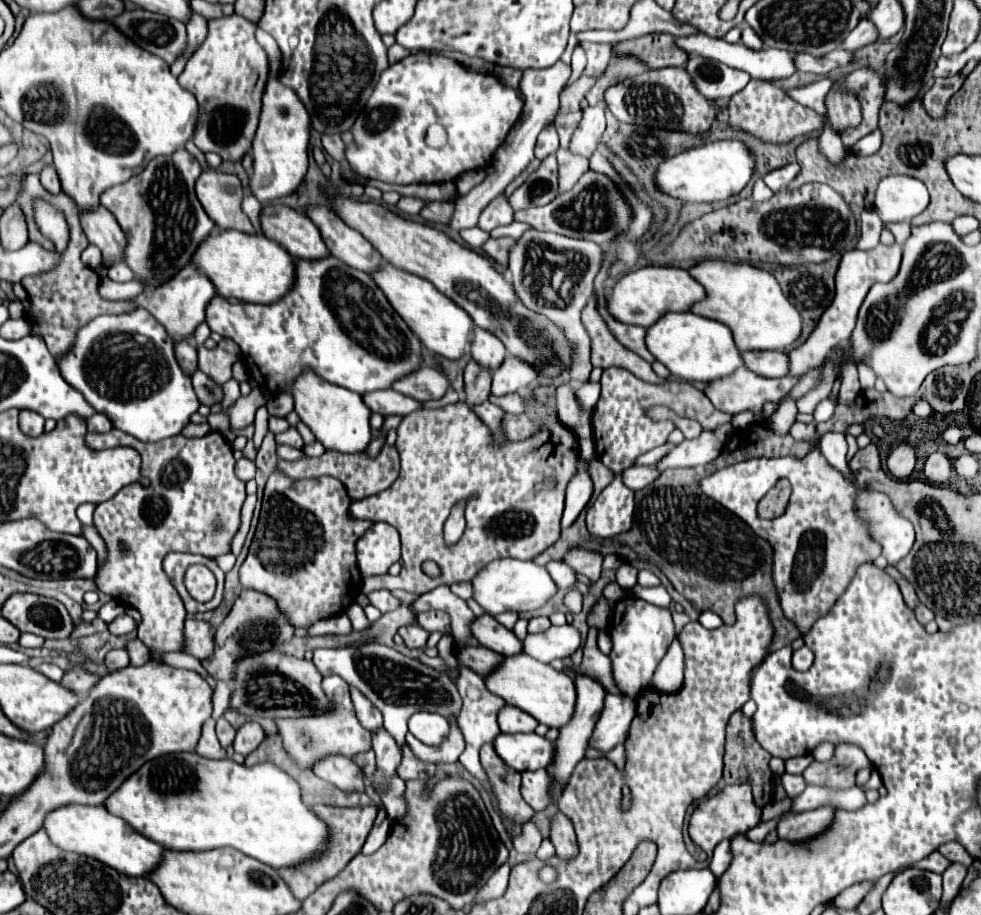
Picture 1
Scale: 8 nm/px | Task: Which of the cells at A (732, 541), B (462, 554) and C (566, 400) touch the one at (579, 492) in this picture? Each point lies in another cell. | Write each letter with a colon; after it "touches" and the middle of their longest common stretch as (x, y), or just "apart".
A: touches (575, 519)
B: touches (565, 491)
C: touches (583, 462)

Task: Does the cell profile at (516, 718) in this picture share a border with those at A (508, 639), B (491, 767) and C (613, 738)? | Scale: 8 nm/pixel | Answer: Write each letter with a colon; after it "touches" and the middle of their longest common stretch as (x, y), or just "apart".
A: apart
B: apart
C: apart

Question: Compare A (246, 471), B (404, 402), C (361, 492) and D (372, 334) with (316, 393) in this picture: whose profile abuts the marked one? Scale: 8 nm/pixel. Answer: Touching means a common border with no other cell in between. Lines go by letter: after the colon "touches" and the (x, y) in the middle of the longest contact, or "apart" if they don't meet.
A: apart
B: touches (365, 404)
C: touches (345, 452)
D: touches (323, 379)

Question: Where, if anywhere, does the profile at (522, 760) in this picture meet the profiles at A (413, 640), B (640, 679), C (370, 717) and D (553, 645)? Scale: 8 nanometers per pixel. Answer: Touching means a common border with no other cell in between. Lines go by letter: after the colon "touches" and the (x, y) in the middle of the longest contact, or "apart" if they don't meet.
A: apart
B: apart
C: apart
D: apart

